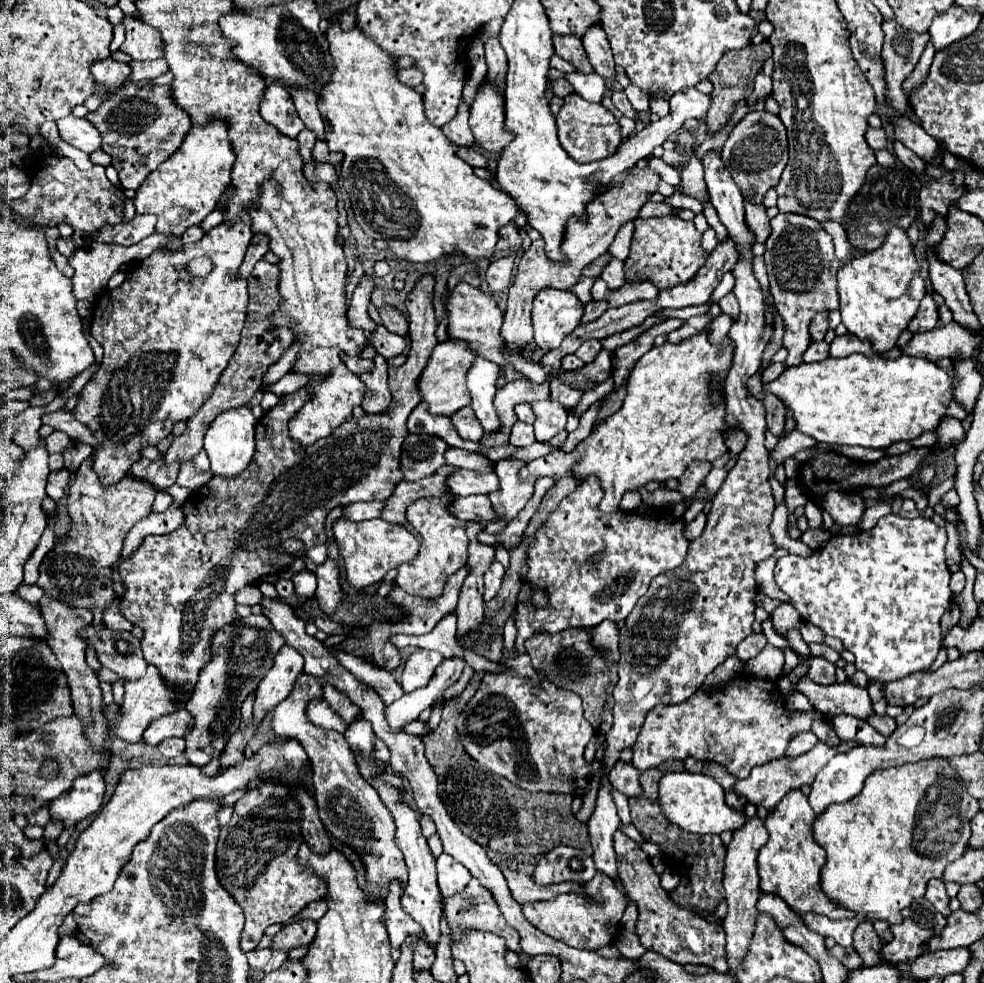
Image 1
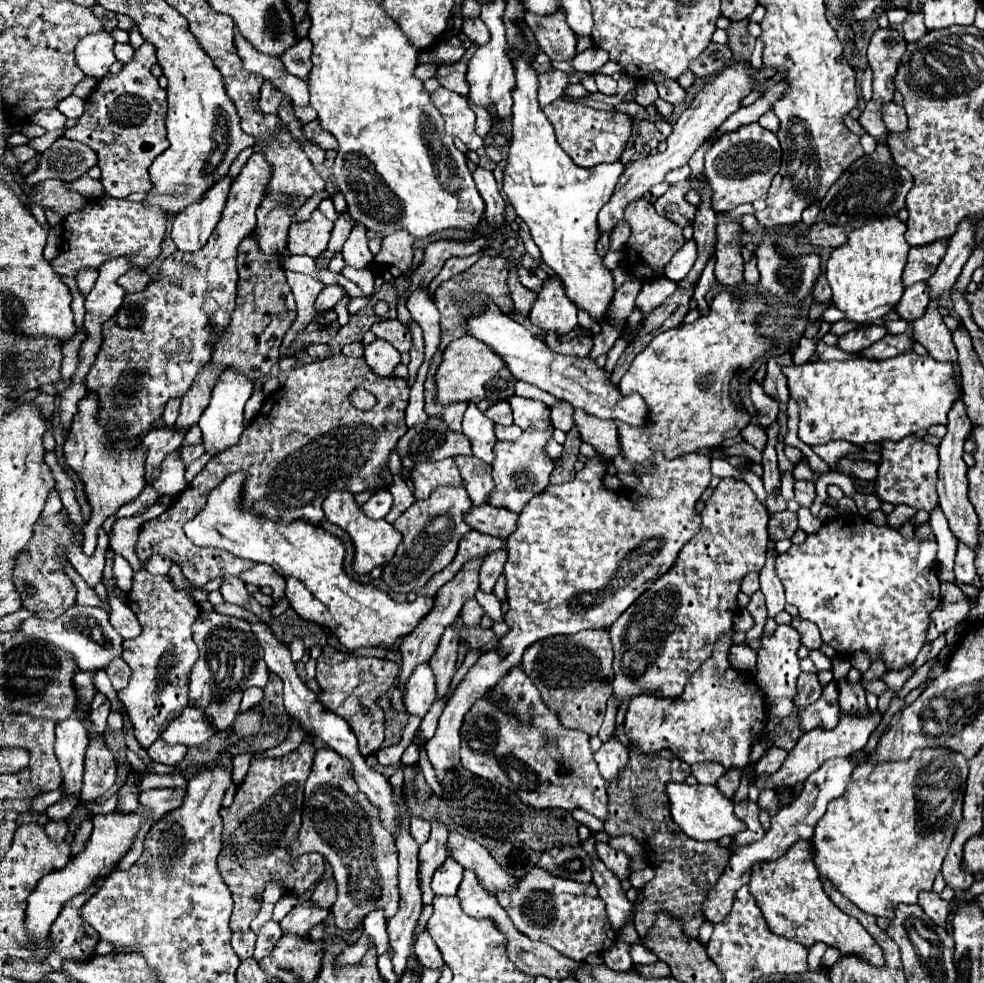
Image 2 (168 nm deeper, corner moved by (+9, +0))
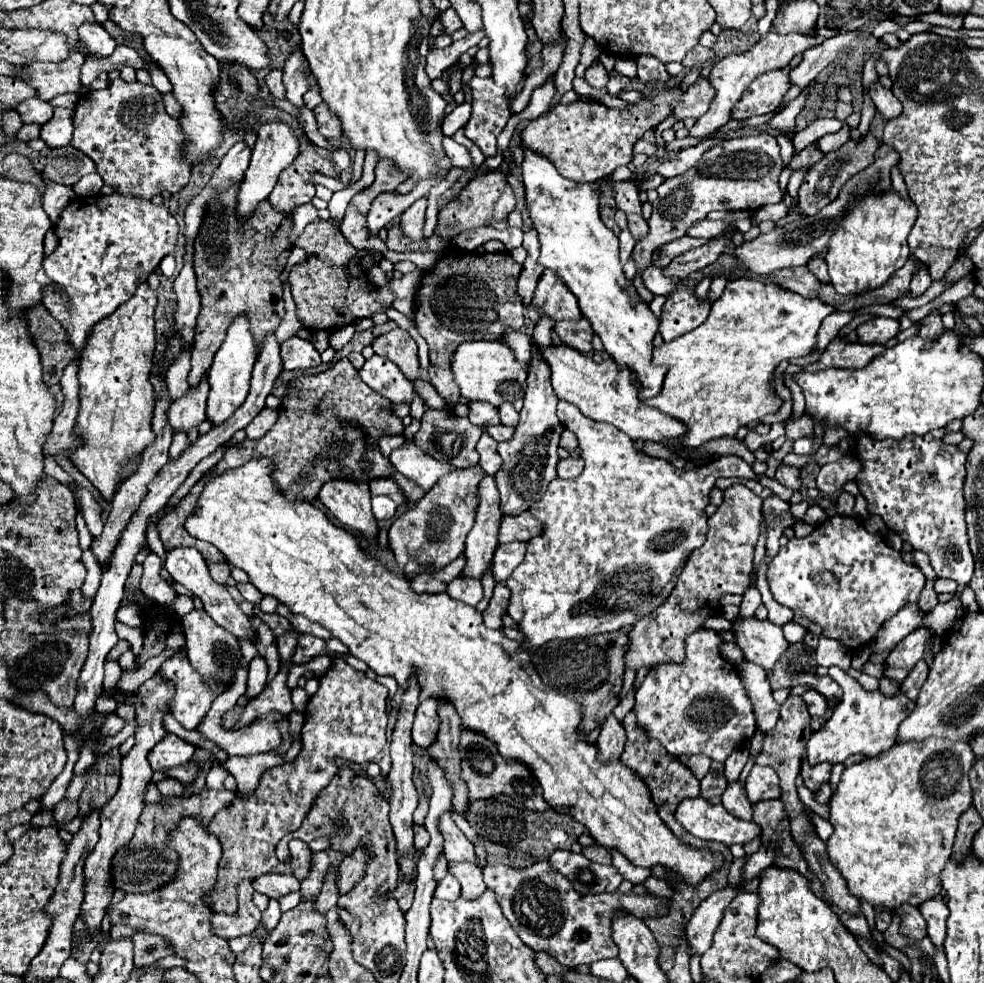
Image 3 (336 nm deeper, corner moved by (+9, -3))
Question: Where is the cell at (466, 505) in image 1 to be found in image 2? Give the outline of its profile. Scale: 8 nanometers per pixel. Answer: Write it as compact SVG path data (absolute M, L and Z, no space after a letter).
M488 503L480 505L480 507L472 507L464 519L474 531L480 531L480 533L492 535L492 537L500 537L500 539L510 537L510 533L514 533L516 523L518 523L516 513L510 513L508 509L496 509Z

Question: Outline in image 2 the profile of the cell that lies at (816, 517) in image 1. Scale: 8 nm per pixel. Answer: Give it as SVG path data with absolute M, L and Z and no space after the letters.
M802 507L802 509L798 511L798 519L800 519L800 529L802 529L804 533L816 533L816 531L820 529L820 525L822 525L822 521L820 521L818 517L814 517L814 515L810 513L810 509L806 509L806 507Z

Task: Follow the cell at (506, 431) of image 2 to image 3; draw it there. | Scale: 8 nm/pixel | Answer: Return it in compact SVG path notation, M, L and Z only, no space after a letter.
M500 424L500 426L488 426L488 428L486 428L486 432L488 432L496 442L504 442L504 440L510 440L510 438L512 438L514 428Z

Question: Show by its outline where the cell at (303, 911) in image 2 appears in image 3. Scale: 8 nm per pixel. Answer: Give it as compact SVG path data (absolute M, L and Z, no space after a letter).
M330 868L328 870L328 874L326 874L326 878L324 878L324 886L322 886L322 892L320 892L320 896L316 898L316 904L314 904L314 908L316 908L316 912L320 912L320 914L326 914L330 908L334 908L336 906L336 900L338 900L338 888L336 888L336 870L338 868Z

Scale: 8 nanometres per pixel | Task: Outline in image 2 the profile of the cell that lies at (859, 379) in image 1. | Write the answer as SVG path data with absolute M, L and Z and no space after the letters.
M906 351L884 361L870 359L850 359L850 361L816 361L804 365L784 367L788 377L790 395L800 405L800 431L798 437L806 445L824 445L828 441L844 439L854 445L880 443L880 441L900 441L930 425L946 423L946 415L952 405L962 397L962 377L956 375L952 363L938 363L930 355L918 355L916 351Z

